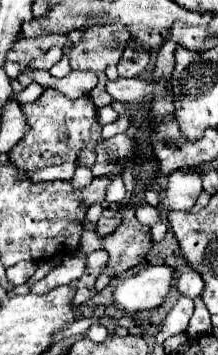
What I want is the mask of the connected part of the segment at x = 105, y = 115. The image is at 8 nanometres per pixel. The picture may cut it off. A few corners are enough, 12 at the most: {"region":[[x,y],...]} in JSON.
{"region":[[111,105],[98,109],[101,126],[115,122],[119,116]]}

